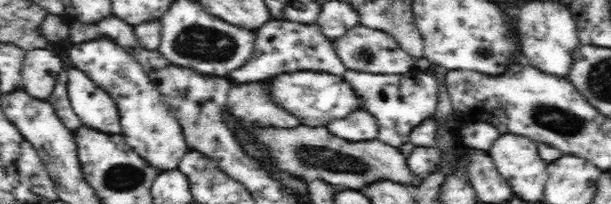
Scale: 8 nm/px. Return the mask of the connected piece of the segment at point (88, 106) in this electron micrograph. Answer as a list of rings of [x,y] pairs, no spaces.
[[[79,69],[68,71],[67,95],[73,111],[81,120],[81,125],[95,127],[100,132],[121,133],[117,104],[83,71]]]

